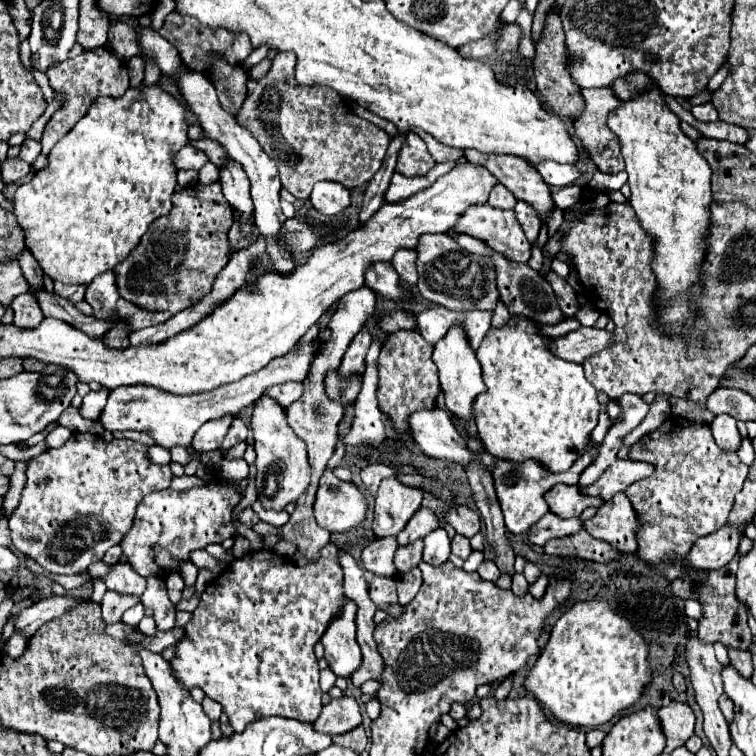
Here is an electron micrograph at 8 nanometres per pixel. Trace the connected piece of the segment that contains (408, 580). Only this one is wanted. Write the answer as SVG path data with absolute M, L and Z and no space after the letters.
M413 568L411 572L397 576L397 594L399 594L399 604L401 604L401 606L409 604L409 602L415 598L419 586L421 586L421 572L419 572L419 568Z

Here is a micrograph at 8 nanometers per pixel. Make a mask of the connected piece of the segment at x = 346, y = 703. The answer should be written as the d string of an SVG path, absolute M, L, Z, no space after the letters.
M335 698L327 706L323 706L321 716L315 720L315 730L337 736L351 732L353 728L361 726L361 714L359 714L359 704L355 698Z

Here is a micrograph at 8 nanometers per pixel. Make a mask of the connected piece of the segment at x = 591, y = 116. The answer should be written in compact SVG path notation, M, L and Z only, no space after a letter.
M585 88L583 102L585 102L585 108L573 122L577 138L581 140L583 148L587 150L587 154L591 156L591 160L597 164L597 168L601 172L605 172L605 174L621 172L625 168L625 162L623 162L623 156L619 152L619 138L607 128L607 114L611 110L615 110L621 100L611 92L611 88Z

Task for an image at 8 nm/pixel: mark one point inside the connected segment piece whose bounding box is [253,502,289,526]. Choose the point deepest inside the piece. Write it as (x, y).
(274, 517)

